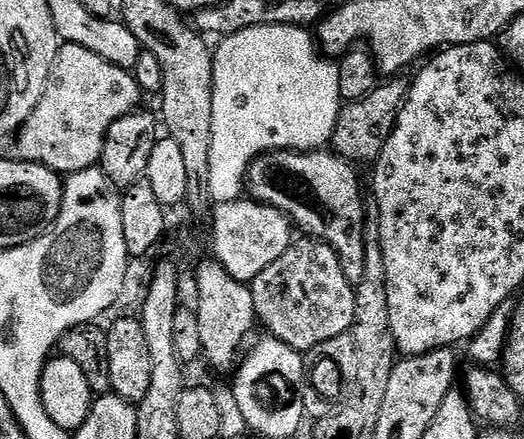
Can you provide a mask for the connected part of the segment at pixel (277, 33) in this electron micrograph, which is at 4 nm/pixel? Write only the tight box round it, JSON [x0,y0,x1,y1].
[210,25,342,202]

